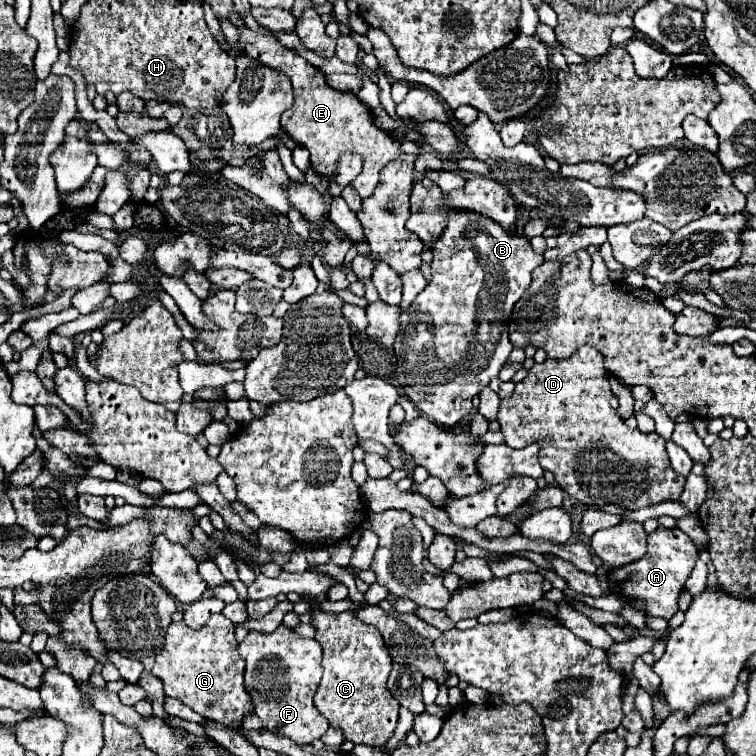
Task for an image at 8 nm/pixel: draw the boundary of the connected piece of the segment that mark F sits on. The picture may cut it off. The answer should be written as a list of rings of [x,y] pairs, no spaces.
[[[280,624],[274,632],[258,632],[250,630],[244,642],[238,646],[238,654],[246,660],[246,672],[244,672],[244,686],[246,692],[252,698],[254,714],[262,720],[264,728],[278,734],[288,736],[296,744],[310,744],[316,738],[322,738],[322,734],[328,730],[328,720],[322,718],[318,708],[314,706],[314,692],[318,688],[318,682],[322,678],[322,646],[314,638],[304,638],[292,628]]]

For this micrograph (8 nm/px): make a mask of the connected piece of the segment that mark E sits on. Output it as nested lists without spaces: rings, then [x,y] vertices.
[[[242,28],[240,30],[240,48],[244,48],[244,52],[250,58],[254,58],[254,60],[262,62],[264,66],[268,66],[276,72],[282,72],[290,78],[292,88],[294,88],[294,104],[292,104],[292,108],[288,108],[282,114],[280,124],[282,124],[282,130],[296,144],[308,148],[312,170],[318,176],[322,176],[324,180],[330,182],[336,176],[342,154],[354,152],[354,154],[362,156],[364,170],[350,182],[350,186],[358,192],[358,196],[362,200],[366,200],[378,186],[380,170],[390,160],[396,160],[402,154],[400,142],[396,142],[386,130],[382,130],[374,124],[372,110],[366,104],[362,104],[356,94],[332,88],[326,82],[322,70],[318,70],[316,66],[312,66],[310,62],[306,62],[298,54],[294,54],[290,48],[284,48],[282,44],[278,44],[278,40],[272,34],[260,34],[260,32]]]

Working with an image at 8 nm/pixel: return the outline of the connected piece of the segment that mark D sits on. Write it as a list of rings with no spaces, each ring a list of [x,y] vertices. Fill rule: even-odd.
[[[582,346],[568,360],[546,358],[542,364],[534,364],[526,378],[516,384],[514,394],[500,402],[498,422],[506,444],[512,448],[528,446],[528,440],[536,440],[540,446],[540,464],[556,476],[556,484],[582,504],[616,504],[624,510],[638,510],[654,506],[664,500],[678,500],[684,492],[686,476],[676,474],[666,454],[666,440],[658,432],[644,434],[638,428],[628,428],[616,410],[610,406],[608,372],[602,362],[602,354],[592,346]]]

